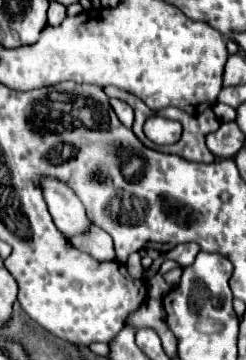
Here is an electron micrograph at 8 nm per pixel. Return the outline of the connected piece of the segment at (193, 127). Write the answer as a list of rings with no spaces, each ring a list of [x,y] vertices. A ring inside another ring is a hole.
[[[210,108],[204,110],[200,116],[190,116],[186,112],[180,112],[178,122],[182,122],[184,126],[182,138],[176,144],[166,146],[166,152],[180,154],[182,158],[196,160],[196,162],[214,162],[216,156],[206,148],[206,136],[220,126],[214,112]]]

